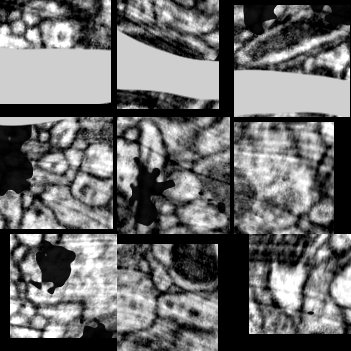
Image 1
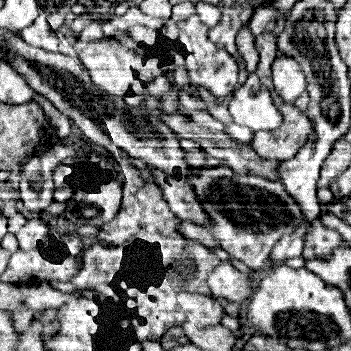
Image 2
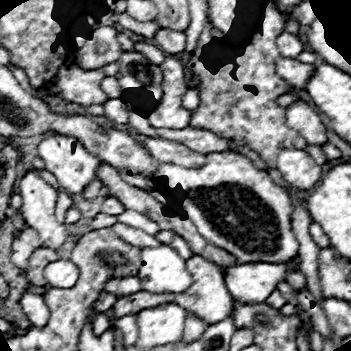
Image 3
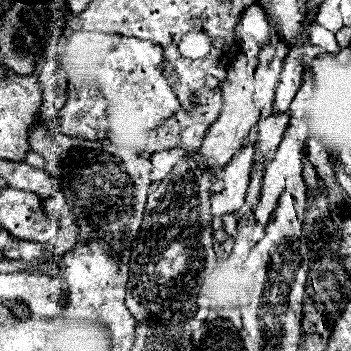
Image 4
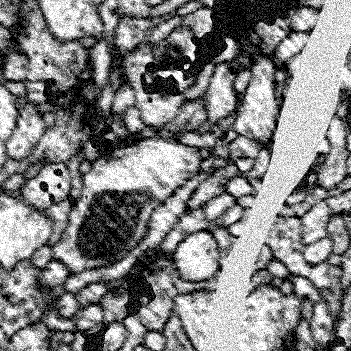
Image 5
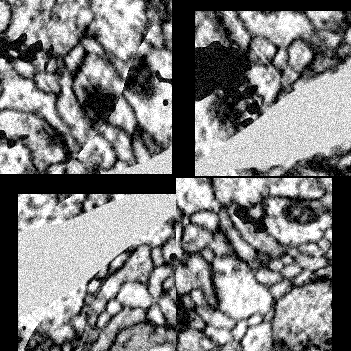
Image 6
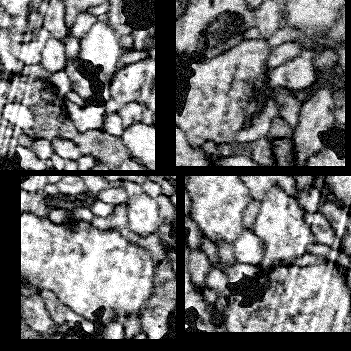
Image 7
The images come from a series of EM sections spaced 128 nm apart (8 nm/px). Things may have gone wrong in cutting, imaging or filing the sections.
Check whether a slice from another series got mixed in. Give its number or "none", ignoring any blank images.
4

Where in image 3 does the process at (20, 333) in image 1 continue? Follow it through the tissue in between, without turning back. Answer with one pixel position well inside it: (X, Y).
(133, 219)

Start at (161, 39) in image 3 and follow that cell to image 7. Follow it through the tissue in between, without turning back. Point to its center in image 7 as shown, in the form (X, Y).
(268, 14)

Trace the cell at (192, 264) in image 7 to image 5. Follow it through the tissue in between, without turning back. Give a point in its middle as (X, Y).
(92, 294)

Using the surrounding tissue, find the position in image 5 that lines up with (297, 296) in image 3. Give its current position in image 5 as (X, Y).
(68, 318)

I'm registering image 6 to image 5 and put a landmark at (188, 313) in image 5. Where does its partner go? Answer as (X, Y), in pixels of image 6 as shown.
(5, 165)

